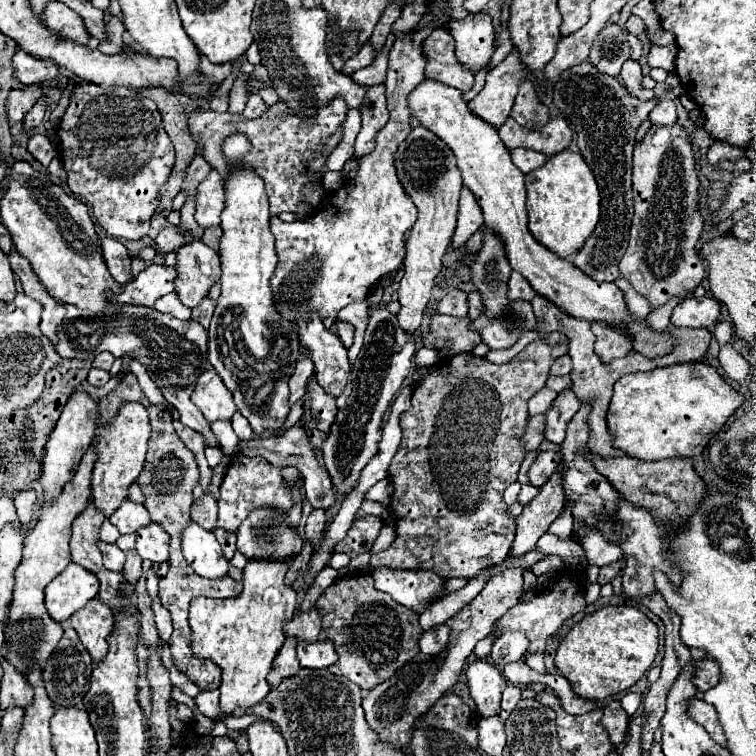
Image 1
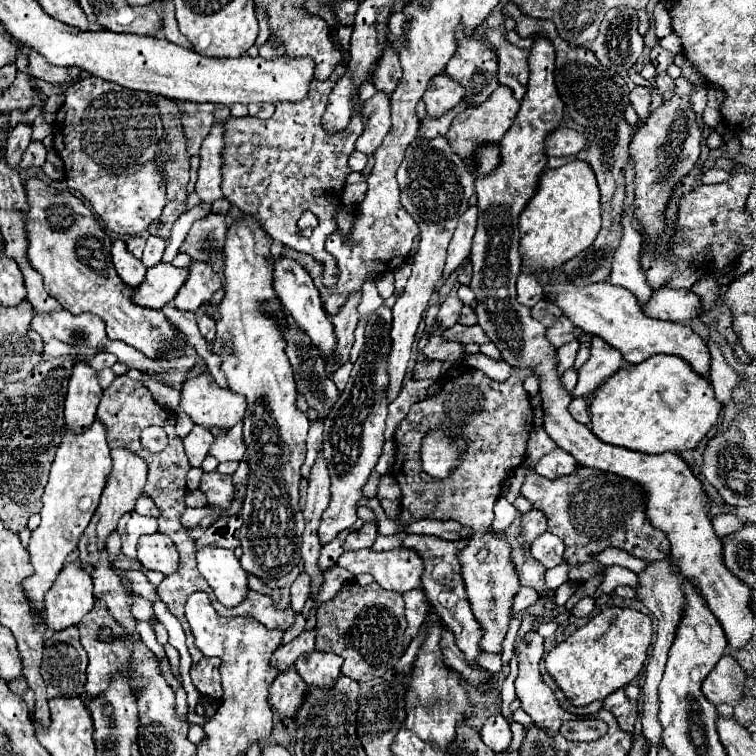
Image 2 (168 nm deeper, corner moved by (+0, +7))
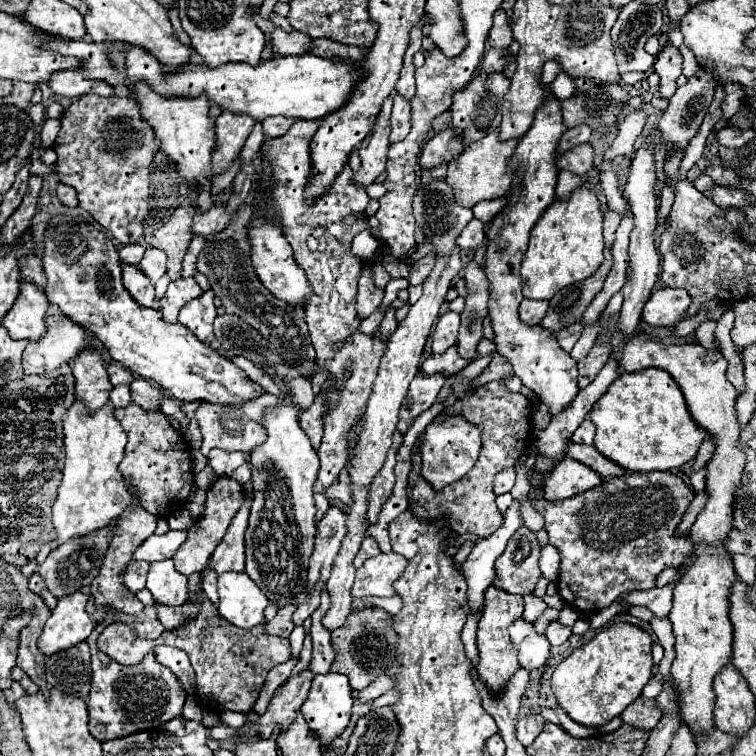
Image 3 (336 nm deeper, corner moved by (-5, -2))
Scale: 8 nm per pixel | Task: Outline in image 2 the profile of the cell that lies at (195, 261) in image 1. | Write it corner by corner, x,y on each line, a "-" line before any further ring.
191,261
189,279
183,283
179,293
173,299
173,305
183,311
195,311
201,303
209,301
209,297
221,289
223,279
213,267
205,261

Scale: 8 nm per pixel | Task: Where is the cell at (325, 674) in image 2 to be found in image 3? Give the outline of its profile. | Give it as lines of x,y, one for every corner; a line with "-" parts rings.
318,674
312,680
312,688
308,694
308,700
302,706
302,716
310,728
310,732
320,740
320,746
330,746
348,726
350,714
352,714
352,688
348,686
348,678
342,674

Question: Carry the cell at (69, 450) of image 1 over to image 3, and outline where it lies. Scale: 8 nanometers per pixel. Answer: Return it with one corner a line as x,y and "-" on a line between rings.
86,348
70,362
70,366
76,378
76,398
80,398
90,412
102,408
112,390
102,354
96,348

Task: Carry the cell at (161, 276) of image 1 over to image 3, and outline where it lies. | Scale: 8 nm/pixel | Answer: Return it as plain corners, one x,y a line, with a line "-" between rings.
180,278
178,282
170,282
166,296
160,300
162,318
166,322
178,322
178,312
194,298
200,298
202,290
194,278

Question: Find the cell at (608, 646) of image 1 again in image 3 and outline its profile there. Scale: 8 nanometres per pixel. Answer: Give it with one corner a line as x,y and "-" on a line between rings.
618,622
600,630
588,644
574,650
552,674
552,692
560,708
582,726
602,726
632,704
652,676
652,640
632,624

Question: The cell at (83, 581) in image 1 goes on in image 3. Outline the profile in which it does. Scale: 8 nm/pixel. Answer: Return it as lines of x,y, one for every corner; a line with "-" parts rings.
78,592
58,600
56,610
48,618
42,636
38,638
38,650
44,656
68,650
86,640
94,630
92,618
86,614
88,596

